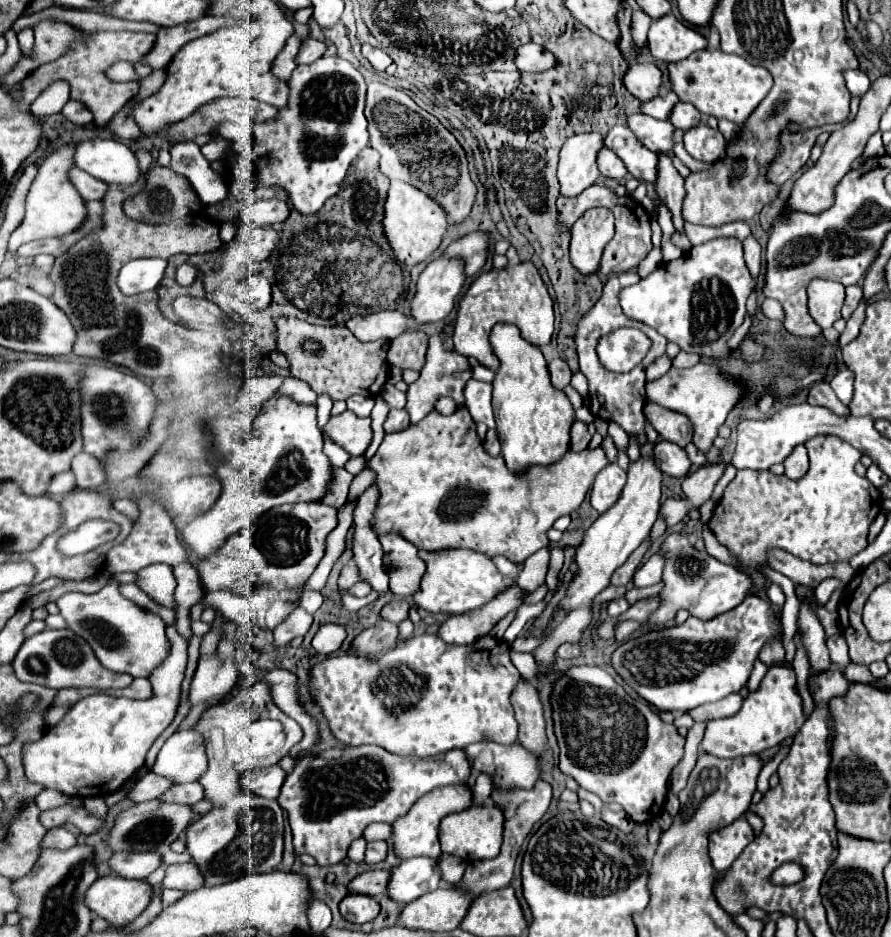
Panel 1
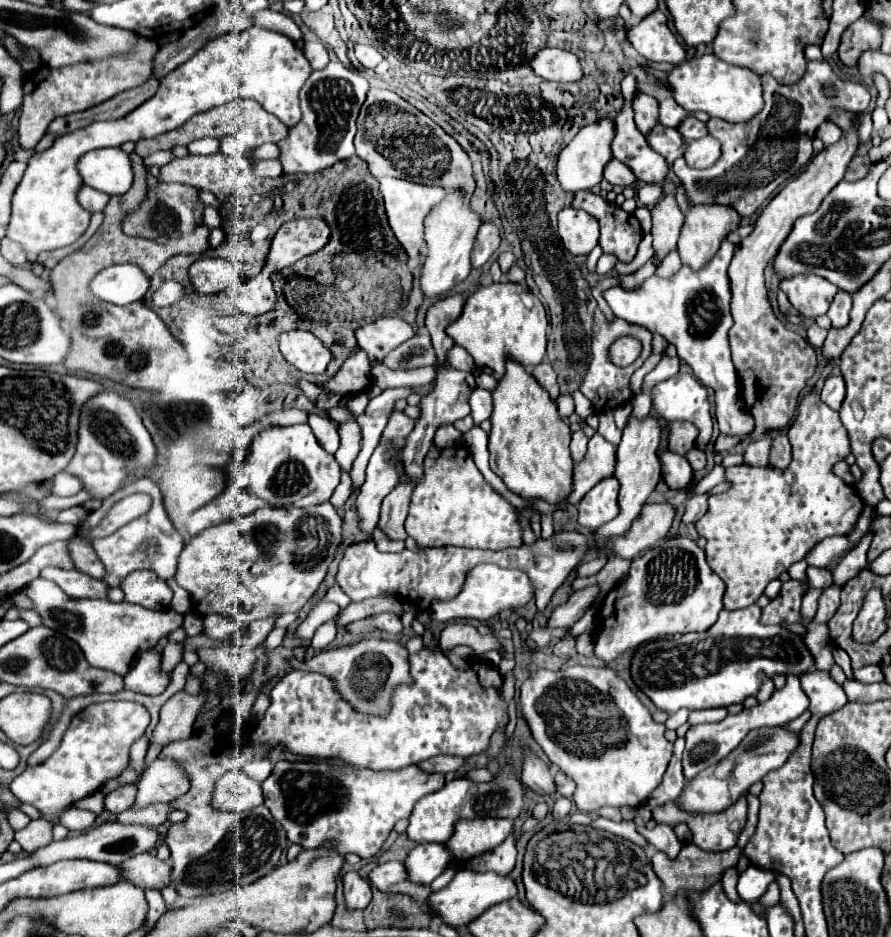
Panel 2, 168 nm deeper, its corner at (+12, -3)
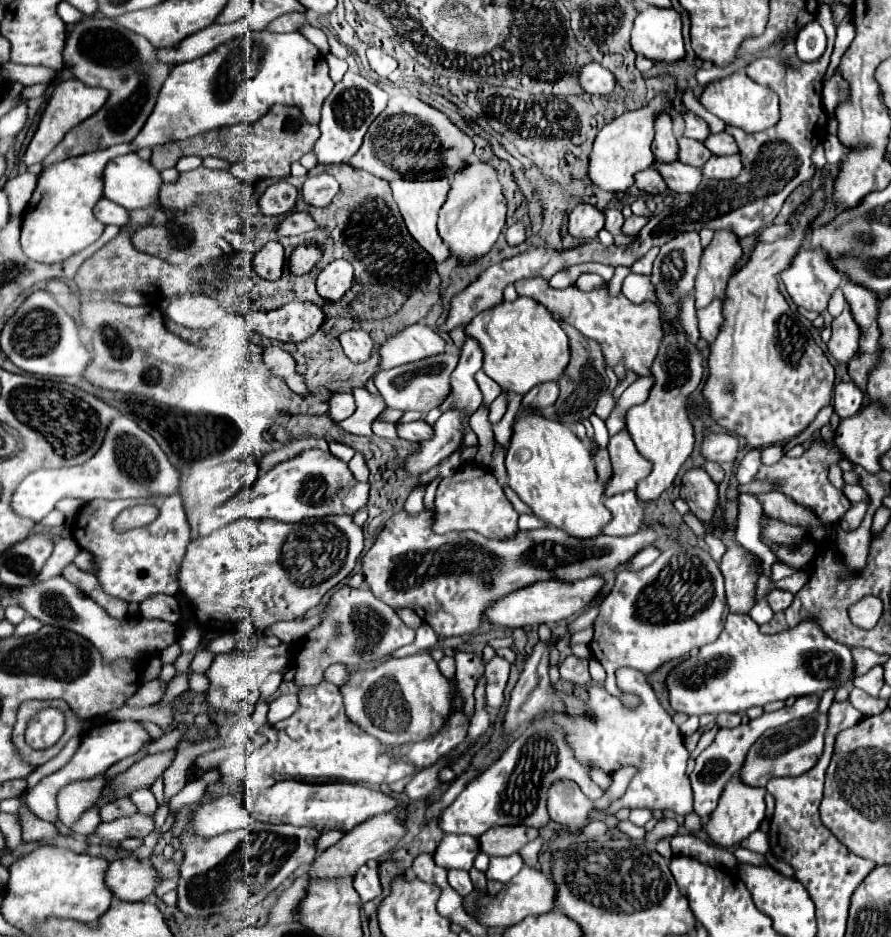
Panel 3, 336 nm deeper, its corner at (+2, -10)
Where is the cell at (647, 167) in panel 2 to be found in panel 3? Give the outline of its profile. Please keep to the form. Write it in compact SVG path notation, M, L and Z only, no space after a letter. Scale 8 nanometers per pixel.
M673 162L673 164L653 164L657 170L661 170L661 176L665 178L665 182L669 182L671 192L675 194L691 194L697 190L697 186L701 184L701 170L695 166L687 166L683 162Z

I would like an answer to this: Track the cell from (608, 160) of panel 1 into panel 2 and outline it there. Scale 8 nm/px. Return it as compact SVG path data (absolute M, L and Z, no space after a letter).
M611 159L611 163L605 165L603 169L603 179L609 181L611 185L619 185L619 187L627 187L627 185L633 185L637 179L635 175L631 173L629 167L625 167L621 161L617 159Z

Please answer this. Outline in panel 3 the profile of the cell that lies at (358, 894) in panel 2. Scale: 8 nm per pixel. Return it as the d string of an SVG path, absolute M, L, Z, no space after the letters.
M361 866L353 876L353 888L361 896L361 902L369 902L375 896L379 896L381 884L379 884L377 870L371 870L369 866Z

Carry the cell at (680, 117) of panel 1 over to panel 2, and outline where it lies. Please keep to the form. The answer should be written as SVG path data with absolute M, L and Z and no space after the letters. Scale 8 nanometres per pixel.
M687 115L687 117L679 123L677 131L679 131L687 141L691 141L691 139L701 139L703 135L707 135L705 123L701 123L699 119L695 119L693 115Z

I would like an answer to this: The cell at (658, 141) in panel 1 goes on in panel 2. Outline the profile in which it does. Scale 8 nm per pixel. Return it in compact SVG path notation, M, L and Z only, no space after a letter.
M657 123L647 135L647 145L657 151L659 155L665 157L667 163L673 163L677 157L683 155L683 147L685 147L685 139L679 135L677 129L671 127L663 127L661 123Z

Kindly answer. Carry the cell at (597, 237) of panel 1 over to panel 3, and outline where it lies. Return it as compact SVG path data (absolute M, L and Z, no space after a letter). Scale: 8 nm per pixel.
M577 204L571 212L569 212L569 234L575 238L583 238L583 240L591 240L597 236L597 232L605 226L605 214L595 208L593 204Z

